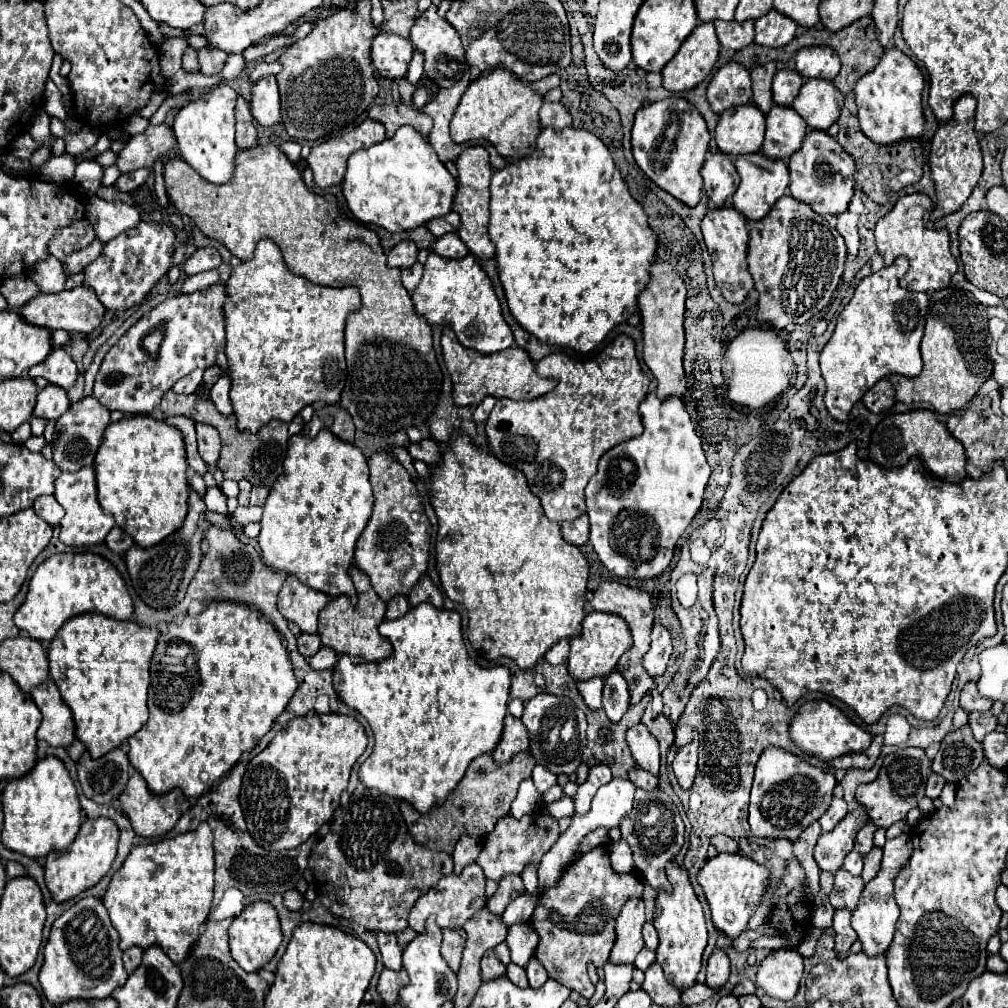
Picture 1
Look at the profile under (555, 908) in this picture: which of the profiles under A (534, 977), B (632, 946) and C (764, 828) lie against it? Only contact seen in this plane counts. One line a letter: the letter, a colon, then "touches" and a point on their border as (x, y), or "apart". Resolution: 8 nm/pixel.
A: touches (543, 965)
B: touches (615, 924)
C: apart

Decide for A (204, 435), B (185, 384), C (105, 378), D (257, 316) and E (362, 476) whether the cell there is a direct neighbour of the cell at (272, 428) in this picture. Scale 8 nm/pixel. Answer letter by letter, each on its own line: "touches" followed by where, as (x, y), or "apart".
A: touches (219, 437)
B: touches (185, 394)
C: touches (163, 394)
D: touches (262, 425)
E: touches (285, 456)

